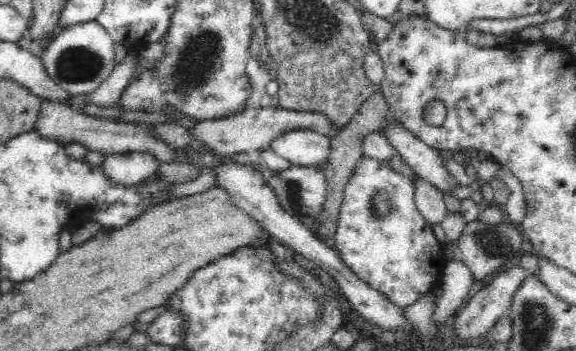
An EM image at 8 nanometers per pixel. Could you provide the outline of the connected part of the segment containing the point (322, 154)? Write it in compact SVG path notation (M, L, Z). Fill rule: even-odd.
M294 130L279 135L270 149L291 166L318 167L328 161L330 139L312 130Z

